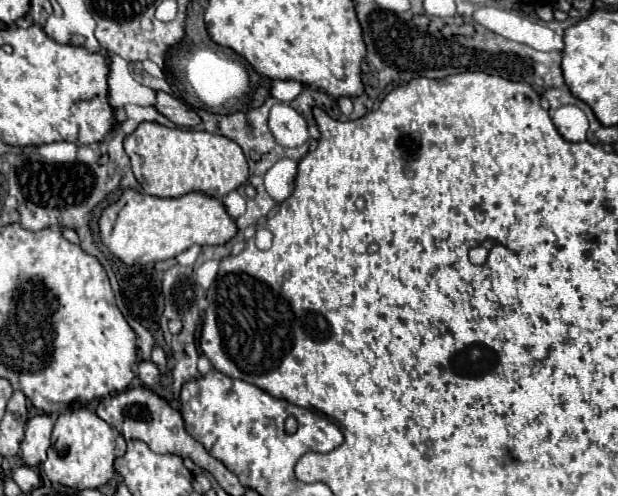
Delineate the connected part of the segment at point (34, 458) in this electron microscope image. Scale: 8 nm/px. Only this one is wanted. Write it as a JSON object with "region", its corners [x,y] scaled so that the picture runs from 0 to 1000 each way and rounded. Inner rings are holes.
{"region":[[[78,835],[52,839],[42,851],[42,871],[36,887],[36,927],[42,940],[55,944],[74,927],[84,863],[87,847]]]}

